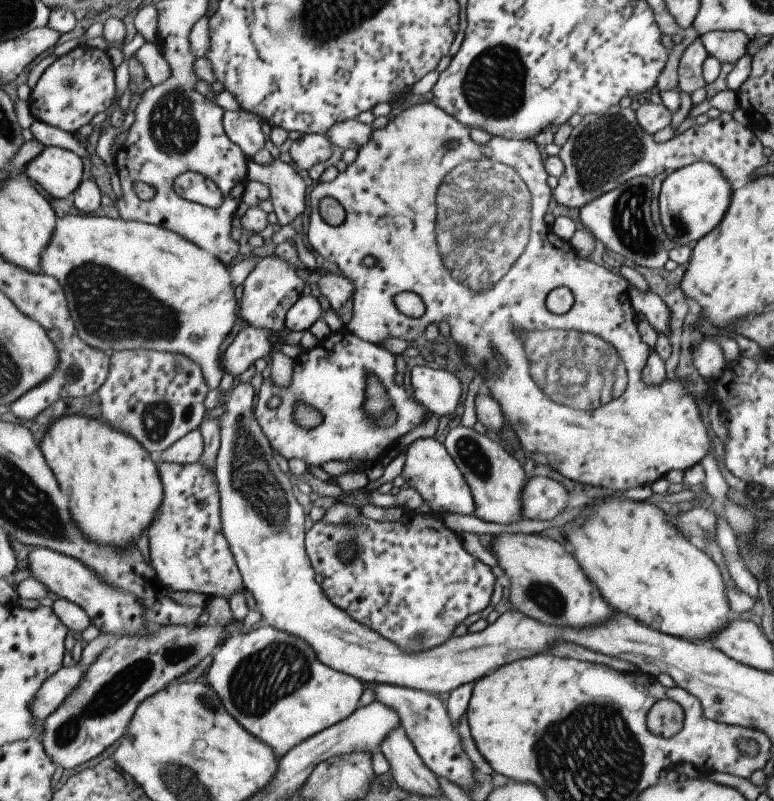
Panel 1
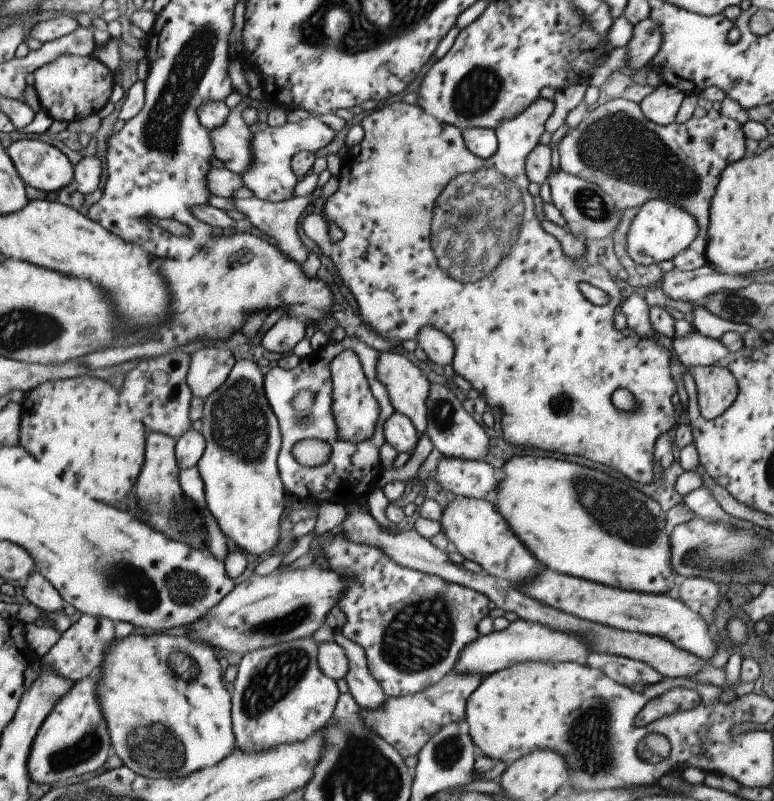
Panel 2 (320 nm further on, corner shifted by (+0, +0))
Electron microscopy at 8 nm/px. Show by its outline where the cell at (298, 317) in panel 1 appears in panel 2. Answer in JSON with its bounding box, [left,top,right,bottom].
[260,316,306,352]

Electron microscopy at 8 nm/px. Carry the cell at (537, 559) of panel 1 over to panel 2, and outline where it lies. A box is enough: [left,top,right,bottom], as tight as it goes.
[437,496,540,588]

